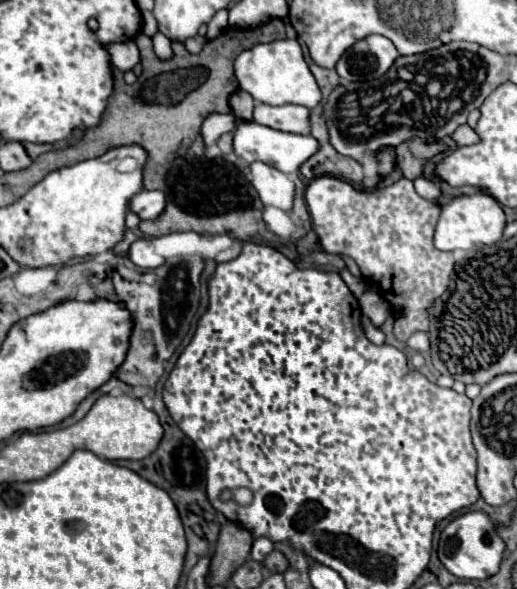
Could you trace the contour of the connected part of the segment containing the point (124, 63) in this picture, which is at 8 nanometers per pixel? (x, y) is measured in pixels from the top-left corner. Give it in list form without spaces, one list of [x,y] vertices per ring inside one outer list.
[[[134,40],[110,42],[110,44],[106,44],[106,50],[110,54],[112,64],[116,68],[120,68],[122,72],[128,72],[138,64],[138,48],[136,48]]]

